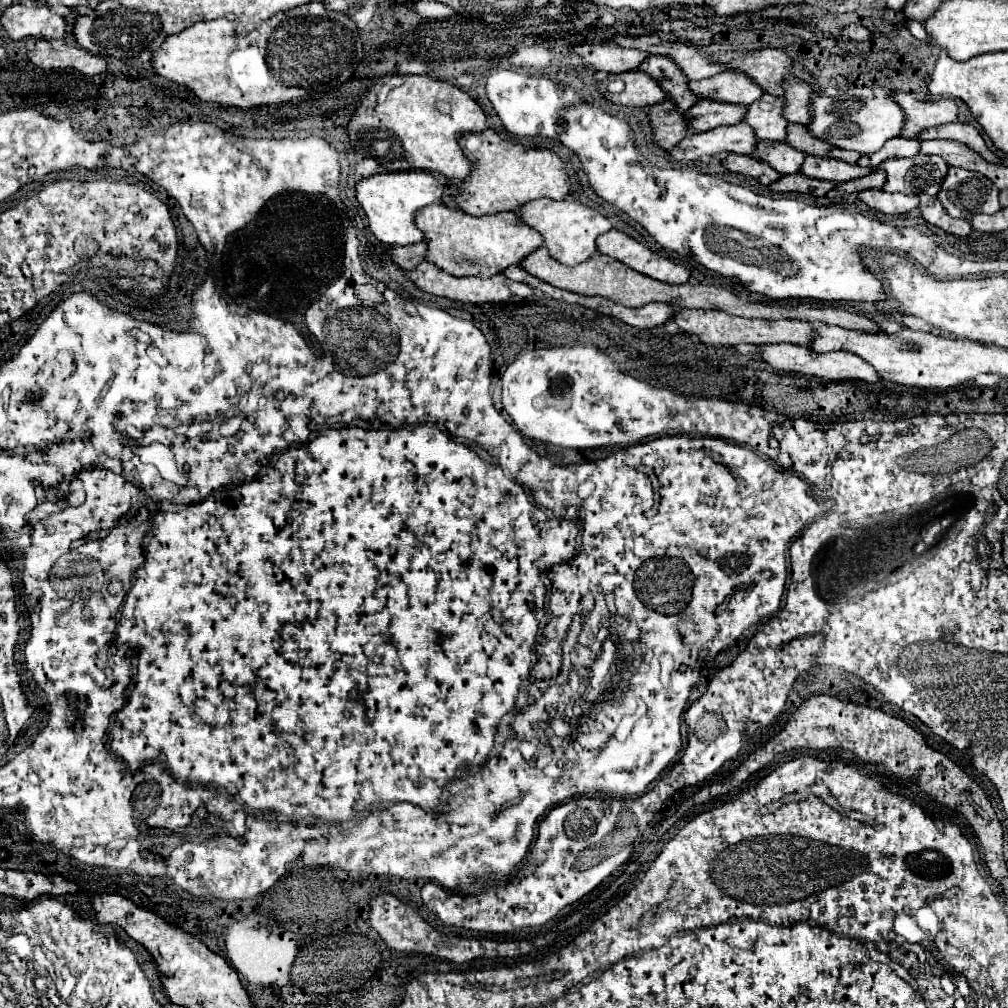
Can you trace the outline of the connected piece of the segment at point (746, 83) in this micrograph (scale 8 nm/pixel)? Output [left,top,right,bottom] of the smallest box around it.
[690,70,764,106]

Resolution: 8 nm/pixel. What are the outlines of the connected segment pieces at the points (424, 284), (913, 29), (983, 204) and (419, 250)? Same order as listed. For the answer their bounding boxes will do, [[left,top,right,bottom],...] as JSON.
[[408,262,512,302],[906,19,930,41],[938,168,1002,220],[390,242,428,270]]

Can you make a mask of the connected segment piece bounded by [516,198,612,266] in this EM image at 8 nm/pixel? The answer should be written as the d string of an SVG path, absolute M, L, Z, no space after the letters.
M540 198L518 208L516 214L520 214L526 224L534 226L544 236L544 246L550 250L554 258L558 258L558 262L566 266L576 266L586 258L592 258L598 252L596 238L612 228L612 222L606 216L578 200Z

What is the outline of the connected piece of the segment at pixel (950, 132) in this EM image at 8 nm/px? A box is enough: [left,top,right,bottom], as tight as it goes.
[920,122,1000,164]

